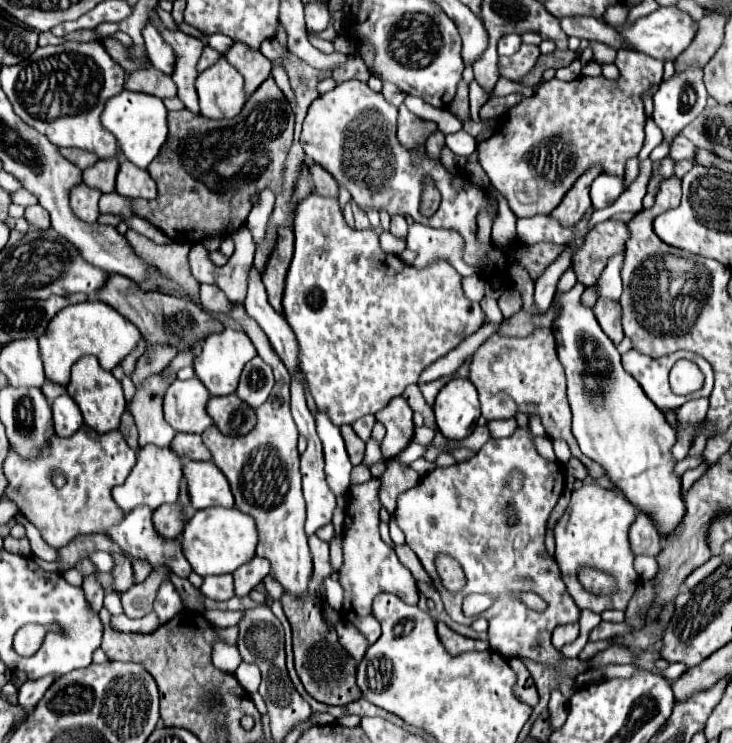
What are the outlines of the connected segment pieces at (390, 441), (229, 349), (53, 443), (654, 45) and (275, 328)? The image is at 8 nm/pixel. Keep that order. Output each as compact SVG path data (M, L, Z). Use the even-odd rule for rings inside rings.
M398 396L392 398L388 406L376 414L376 420L380 420L386 426L386 436L382 440L382 456L388 460L402 452L414 436L412 410L406 404L406 400Z
M224 328L220 334L210 334L204 340L202 352L194 360L194 372L196 372L196 378L200 378L200 382L206 386L210 396L228 396L228 394L234 394L244 364L254 356L256 356L256 348L244 330Z
M82 426L76 434L72 434L68 438L52 436L48 446L34 460L24 460L16 452L10 450L8 458L4 460L4 472L6 472L6 478L8 478L6 496L16 502L16 506L24 512L26 518L30 518L30 522L34 522L34 526L38 526L42 538L46 538L46 542L50 546L62 548L78 534L102 534L110 526L114 526L122 520L124 512L114 502L112 488L126 480L126 476L130 474L134 464L136 464L136 452L124 442L124 438L118 430L98 434L96 430L90 430L90 426ZM54 470L60 470L62 474L66 474L66 480L68 480L66 486L60 488L60 490L54 488L54 484L50 480Z
M670 6L670 8L658 8L650 16L640 18L640 20L636 20L634 24L630 24L626 28L618 28L618 32L638 52L644 52L644 54L648 54L652 58L658 58L658 60L666 62L666 60L674 60L678 54L682 54L690 46L690 42L696 36L696 22L688 14L678 10L676 6Z
M254 264L248 270L248 296L246 296L244 306L246 306L246 312L250 314L250 318L254 318L258 322L258 326L262 326L262 330L266 330L266 336L270 338L270 344L274 346L274 350L280 356L280 360L284 362L284 366L292 374L300 374L298 364L296 364L298 346L294 342L294 332L286 324L284 316L270 306L260 272L256 270Z

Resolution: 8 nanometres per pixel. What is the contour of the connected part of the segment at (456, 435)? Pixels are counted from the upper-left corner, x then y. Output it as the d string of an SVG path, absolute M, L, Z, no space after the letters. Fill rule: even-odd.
M468 378L450 380L436 396L434 416L446 438L462 440L470 436L480 418L480 402L474 384Z

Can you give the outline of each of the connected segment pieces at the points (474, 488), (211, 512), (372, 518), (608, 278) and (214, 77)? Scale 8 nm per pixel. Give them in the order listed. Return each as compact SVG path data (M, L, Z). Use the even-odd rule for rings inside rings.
M518 426L514 430L514 434L510 434L508 438L488 440L470 460L458 462L454 466L448 466L448 468L436 468L434 472L426 474L418 486L414 486L414 488L410 488L398 496L394 520L406 536L406 544L416 552L422 566L426 568L426 572L434 580L434 586L442 596L442 602L446 606L448 616L458 624L470 626L474 618L466 618L462 614L464 596L468 596L470 592L494 596L494 604L488 610L484 610L480 614L480 618L488 620L490 648L494 652L506 656L506 658L508 656L520 656L520 658L532 658L536 662L544 662L548 666L558 666L560 654L550 642L552 630L558 624L578 622L578 618L580 618L580 608L574 604L574 600L566 592L566 586L560 578L560 570L556 566L556 560L550 558L546 548L544 548L546 520L548 520L552 508L556 506L558 498L562 496L562 492L564 492L562 466L544 460L534 448L532 430L528 426ZM514 470L524 474L524 482L522 482L522 488L518 492L508 488L508 476ZM440 554L446 554L446 556L458 560L458 564L462 566L464 576L466 576L466 584L460 592L450 592L442 586L442 580L440 580L436 566L434 566L434 562ZM526 590L536 592L548 604L548 608L544 612L534 612L526 604L522 604L516 596L512 596L512 592L526 592Z
M204 508L198 510L184 526L182 548L192 570L200 576L232 574L254 556L258 542L256 524L238 508Z
M368 480L364 484L352 484L348 488L348 510L344 520L344 536L342 536L342 554L344 564L340 568L340 584L344 588L344 604L342 604L342 618L352 622L370 644L374 644L381 635L380 623L372 614L372 600L380 592L396 594L398 598L408 598L408 604L418 604L418 588L416 580L408 568L404 568L390 550L378 532L378 512L382 508L380 498L380 480Z
M618 254L618 256L610 258L608 266L604 268L604 274L598 278L600 282L592 286L592 288L596 290L596 296L598 296L598 298L620 300L620 294L622 294L622 280L620 280L622 258L624 258L624 254Z
M220 56L214 66L204 70L196 78L196 92L198 92L198 98L200 98L200 114L206 116L206 118L214 118L214 120L234 118L242 110L242 106L246 102L244 78L224 56Z

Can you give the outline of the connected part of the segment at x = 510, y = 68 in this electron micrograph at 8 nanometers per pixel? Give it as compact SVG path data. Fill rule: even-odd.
M522 44L514 56L508 56L508 58L502 56L500 58L500 76L514 80L514 82L520 80L524 74L528 74L534 68L538 56L540 56L538 46Z

